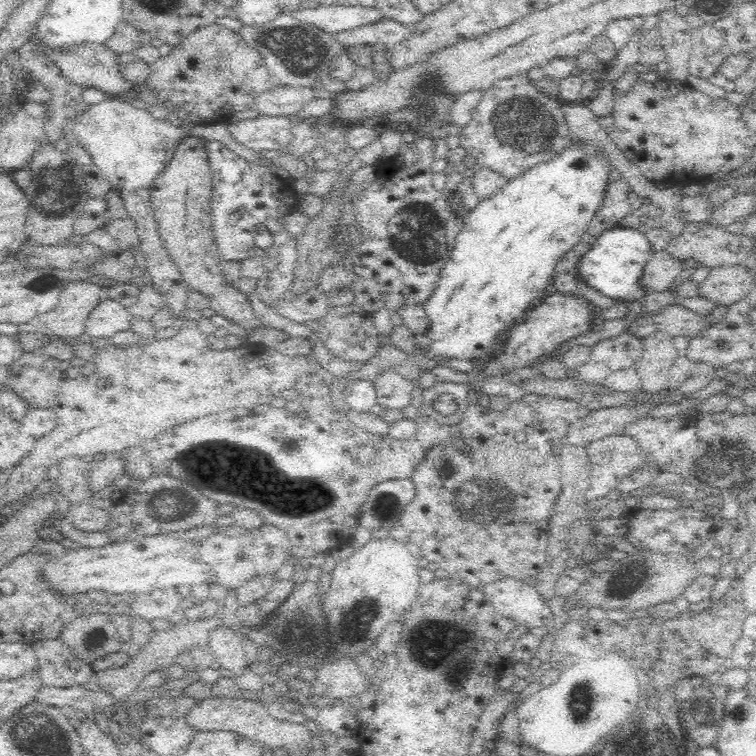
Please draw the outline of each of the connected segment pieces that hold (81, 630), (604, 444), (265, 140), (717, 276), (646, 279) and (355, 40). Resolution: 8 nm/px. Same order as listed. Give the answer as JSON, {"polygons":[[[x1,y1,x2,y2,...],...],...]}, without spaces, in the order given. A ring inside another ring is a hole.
{"polygons":[[[108,614,82,616,70,622,59,635,78,660,88,665,112,653,121,651,121,636]],[[622,432,617,435,608,435,604,438,593,440,586,446,586,454,590,468,590,488,586,492,586,500,588,501,606,497,612,490,616,489,620,479,629,476,630,473,636,472,638,469,642,469,643,465,649,464,660,471,662,470,656,465,654,457,641,449,638,441]],[[260,115,258,118,245,119,227,126,231,136,238,144,255,153,264,150,284,150,293,138,292,124,285,116]],[[716,267,698,284,698,296,730,307,748,295,754,280,755,277,742,267]],[[668,251,654,252,644,266,640,283,646,292,667,290,676,276,683,270,682,260,676,259]],[[383,19,372,25,336,33,333,37,350,51,362,44,398,46,406,38,411,38,411,30,410,26,404,26,392,19]]]}

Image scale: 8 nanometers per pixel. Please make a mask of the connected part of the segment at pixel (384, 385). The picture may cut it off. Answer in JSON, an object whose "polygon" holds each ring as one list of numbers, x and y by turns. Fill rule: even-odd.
{"polygon":[[399,369,384,370,373,382,380,409,400,410,410,405,412,400,413,382,406,380]]}

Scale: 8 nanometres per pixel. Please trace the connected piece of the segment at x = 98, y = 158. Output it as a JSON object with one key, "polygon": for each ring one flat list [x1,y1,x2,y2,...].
{"polygon":[[111,97,103,102,90,105,82,114,76,114,71,127,78,140,77,144,88,150,94,164,108,176,113,188,118,190,148,188,154,178,162,173,162,170,165,170,170,160,174,158,177,144,183,137,181,130,172,128,166,122,158,122,145,109,136,108,128,101]]}

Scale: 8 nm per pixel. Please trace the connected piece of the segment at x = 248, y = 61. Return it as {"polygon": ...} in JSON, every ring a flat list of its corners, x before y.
{"polygon":[[216,23,186,36,180,46,159,59,151,70,150,89,184,122,202,122,213,114,222,116,246,110,260,94,278,85,262,56,245,43,238,30,228,30]]}

